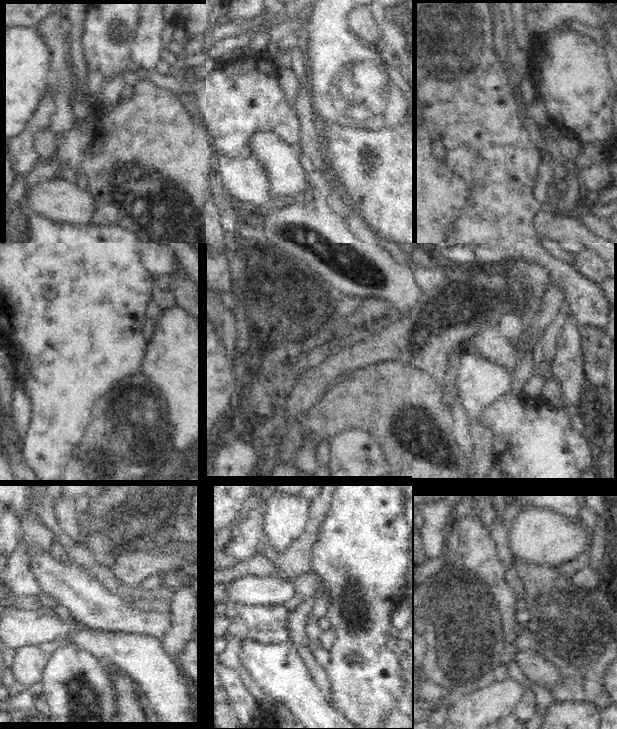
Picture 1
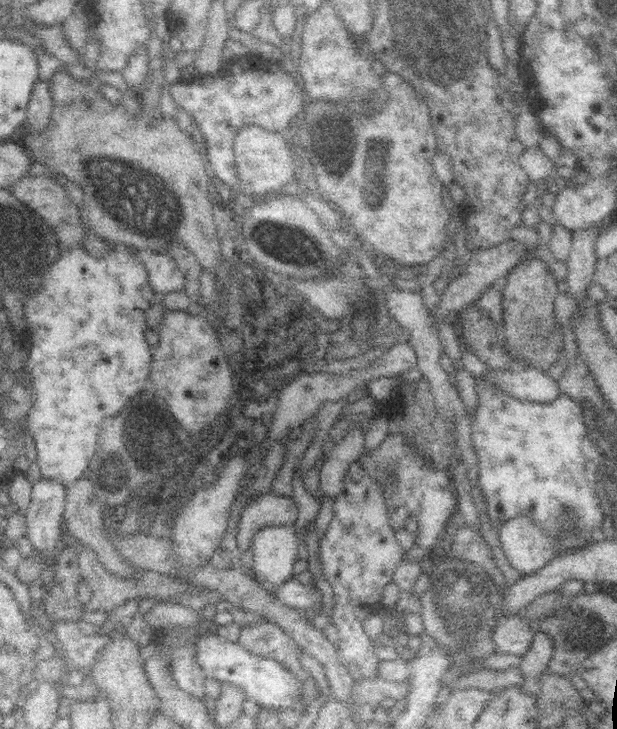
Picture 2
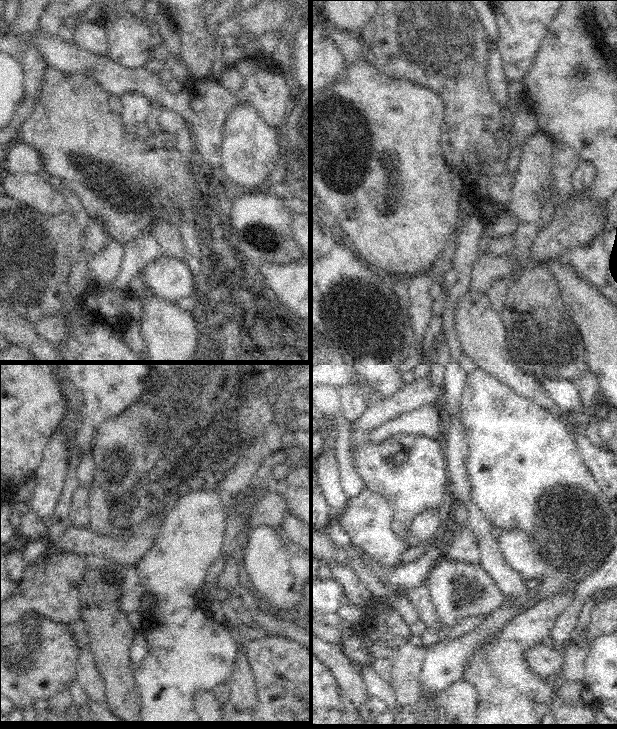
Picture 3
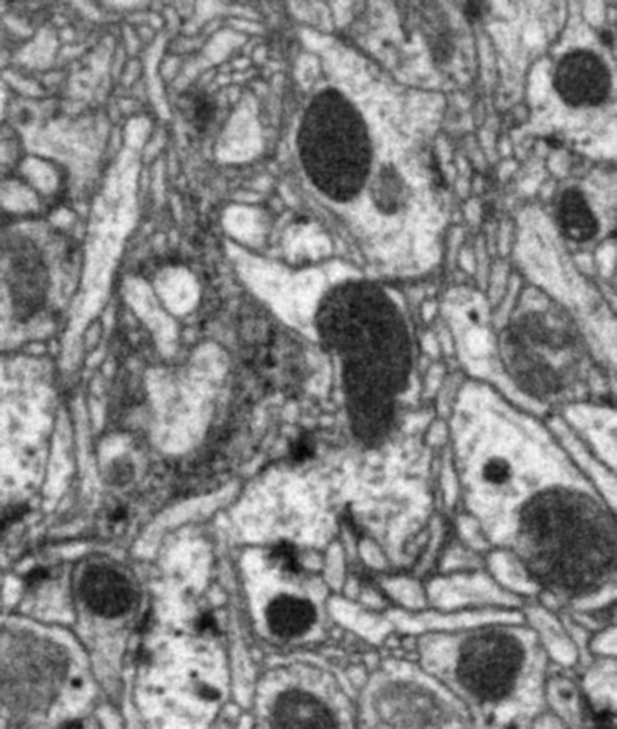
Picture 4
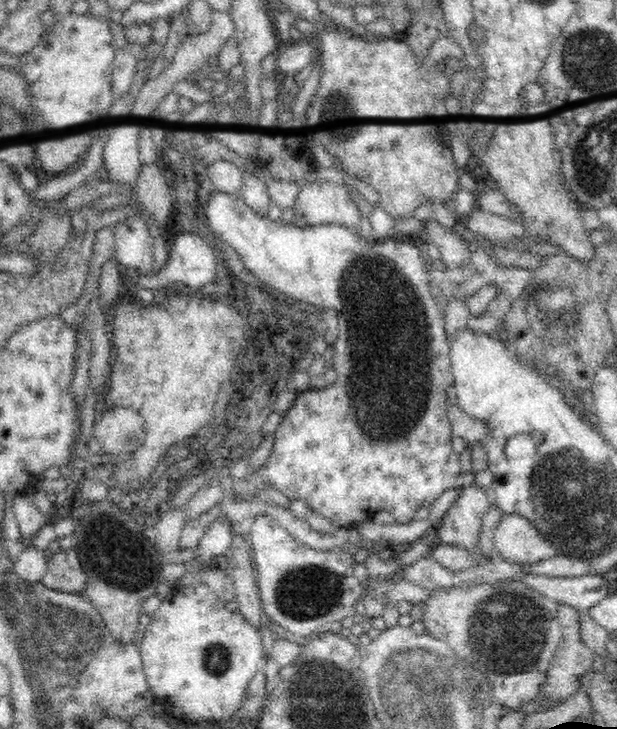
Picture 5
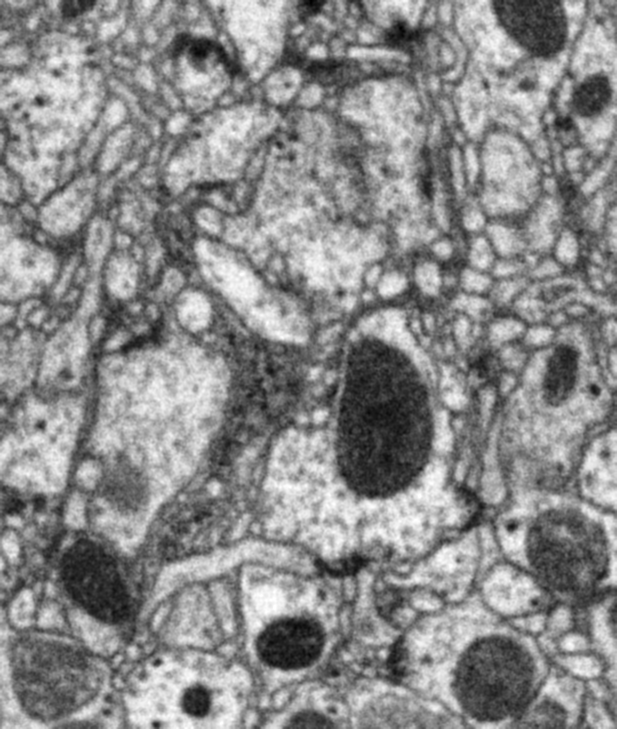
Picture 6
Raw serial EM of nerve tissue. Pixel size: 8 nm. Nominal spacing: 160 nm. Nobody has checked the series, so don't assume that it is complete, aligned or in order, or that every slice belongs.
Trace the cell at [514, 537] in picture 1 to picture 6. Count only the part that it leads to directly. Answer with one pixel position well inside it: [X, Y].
[509, 592]

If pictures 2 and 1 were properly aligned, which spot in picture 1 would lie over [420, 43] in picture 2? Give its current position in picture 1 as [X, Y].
[425, 46]

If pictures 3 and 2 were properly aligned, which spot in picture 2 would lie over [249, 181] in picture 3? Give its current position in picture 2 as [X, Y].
[250, 186]

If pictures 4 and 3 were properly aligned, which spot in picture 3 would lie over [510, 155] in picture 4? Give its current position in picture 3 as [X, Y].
[514, 156]

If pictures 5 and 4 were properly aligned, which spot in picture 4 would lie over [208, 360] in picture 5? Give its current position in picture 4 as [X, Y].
[199, 398]

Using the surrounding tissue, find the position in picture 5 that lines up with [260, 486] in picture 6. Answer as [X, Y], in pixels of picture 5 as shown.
[271, 448]

